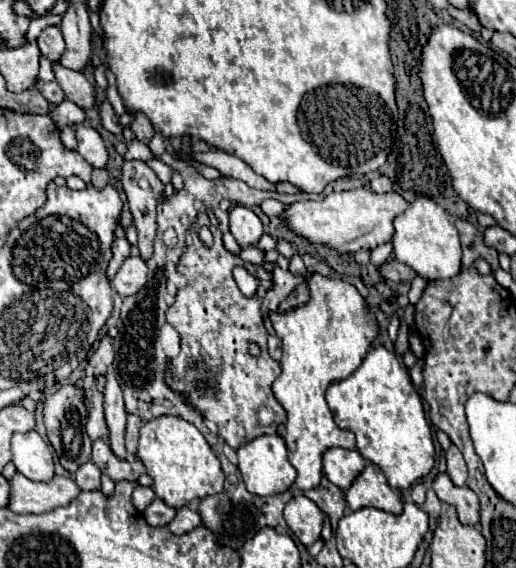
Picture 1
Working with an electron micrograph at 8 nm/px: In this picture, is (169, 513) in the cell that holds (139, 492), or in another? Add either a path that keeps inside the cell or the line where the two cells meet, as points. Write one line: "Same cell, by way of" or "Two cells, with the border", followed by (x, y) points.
Two cells, with the border (143, 513), (147, 509), (147, 506), (149, 506), (149, 504), (151, 504), (151, 502), (156, 497)

